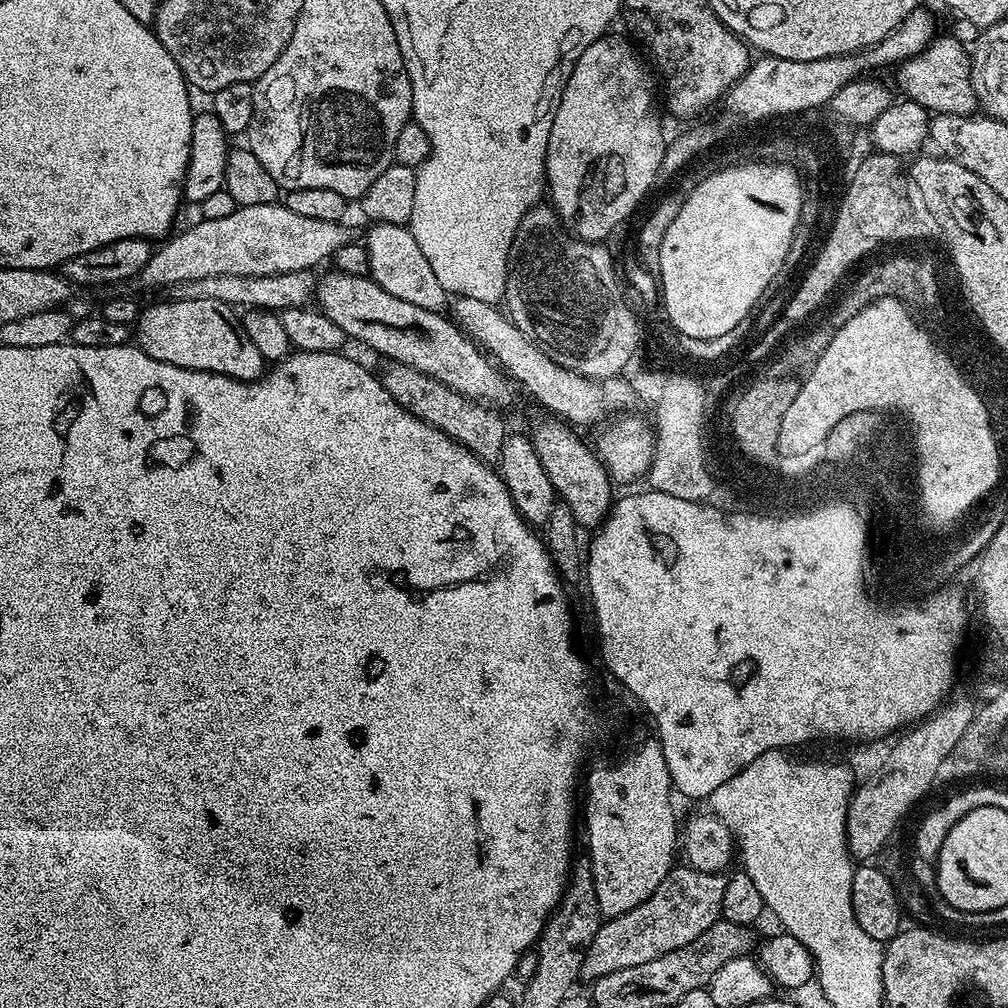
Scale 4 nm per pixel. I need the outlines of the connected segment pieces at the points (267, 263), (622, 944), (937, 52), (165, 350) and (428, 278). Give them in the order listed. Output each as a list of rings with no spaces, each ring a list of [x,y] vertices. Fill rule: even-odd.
[[[283,202],[266,206],[246,206],[245,208],[238,206],[234,210],[234,214],[230,214],[226,218],[197,219],[195,223],[193,228],[188,228],[185,232],[180,233],[177,231],[171,238],[165,239],[159,245],[161,248],[157,247],[151,253],[149,261],[142,267],[138,277],[138,283],[142,287],[167,290],[173,288],[175,284],[194,282],[198,278],[214,278],[218,274],[265,276],[266,274],[307,272],[316,270],[323,260],[331,261],[338,249],[350,243],[347,223],[317,222],[314,218],[294,214],[294,210],[287,208]]]
[[[673,866],[658,888],[641,905],[626,913],[618,914],[612,919],[605,919],[593,940],[583,951],[583,979],[591,982],[597,976],[614,974],[614,970],[627,970],[630,966],[642,966],[642,962],[650,962],[653,958],[662,958],[662,954],[670,954],[670,950],[679,950],[694,942],[698,934],[710,930],[715,920],[721,919],[722,893],[726,891],[728,876],[721,873],[700,873],[689,866]]]
[[[951,34],[937,35],[914,58],[905,60],[895,69],[899,95],[912,100],[932,114],[951,114],[953,116],[971,116],[978,105],[975,92],[971,88],[970,52]]]
[[[167,298],[161,299],[161,304],[152,304],[149,308],[145,307],[134,325],[134,338],[138,346],[144,352],[150,354],[150,358],[158,358],[158,362],[166,362],[174,366],[182,366],[190,370],[202,370],[203,372],[213,372],[214,374],[222,374],[229,376],[235,380],[258,380],[266,371],[266,361],[262,354],[258,352],[258,347],[250,342],[250,337],[245,332],[241,331],[241,317],[238,315],[237,309],[227,306],[221,306],[214,298],[190,298],[189,300],[170,300]]]
[[[373,223],[366,239],[368,253],[368,270],[371,280],[382,290],[394,294],[394,298],[402,298],[402,302],[411,302],[414,306],[422,306],[422,310],[443,313],[450,304],[450,293],[438,282],[438,277],[426,262],[426,254],[422,254],[418,242],[414,242],[411,228],[402,224]]]

